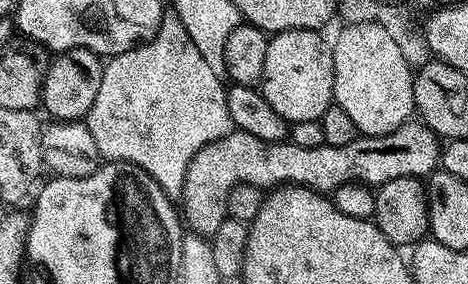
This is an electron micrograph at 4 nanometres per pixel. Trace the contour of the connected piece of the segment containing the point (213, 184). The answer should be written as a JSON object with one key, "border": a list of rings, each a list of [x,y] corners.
{"border":[[[409,122],[403,124],[398,130],[394,130],[388,136],[362,136],[357,135],[354,142],[347,146],[330,146],[323,144],[314,150],[306,150],[306,146],[294,146],[291,142],[276,143],[263,141],[253,134],[233,130],[227,136],[216,140],[213,144],[207,144],[188,163],[182,201],[182,212],[192,223],[191,231],[195,235],[210,238],[222,226],[222,222],[228,216],[228,195],[234,186],[249,184],[258,186],[261,190],[271,190],[277,186],[297,184],[300,188],[309,188],[321,194],[331,194],[338,186],[343,184],[367,184],[379,186],[390,182],[394,178],[406,178],[414,176],[427,178],[437,171],[440,162],[441,137],[430,131],[423,122]]]}

